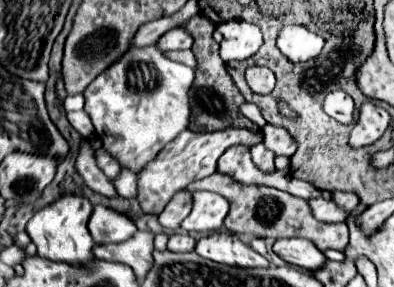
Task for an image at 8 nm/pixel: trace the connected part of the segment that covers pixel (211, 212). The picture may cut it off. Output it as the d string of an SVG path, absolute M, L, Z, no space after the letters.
M194 192L194 208L190 216L182 222L186 232L214 232L224 226L230 202L214 192Z

